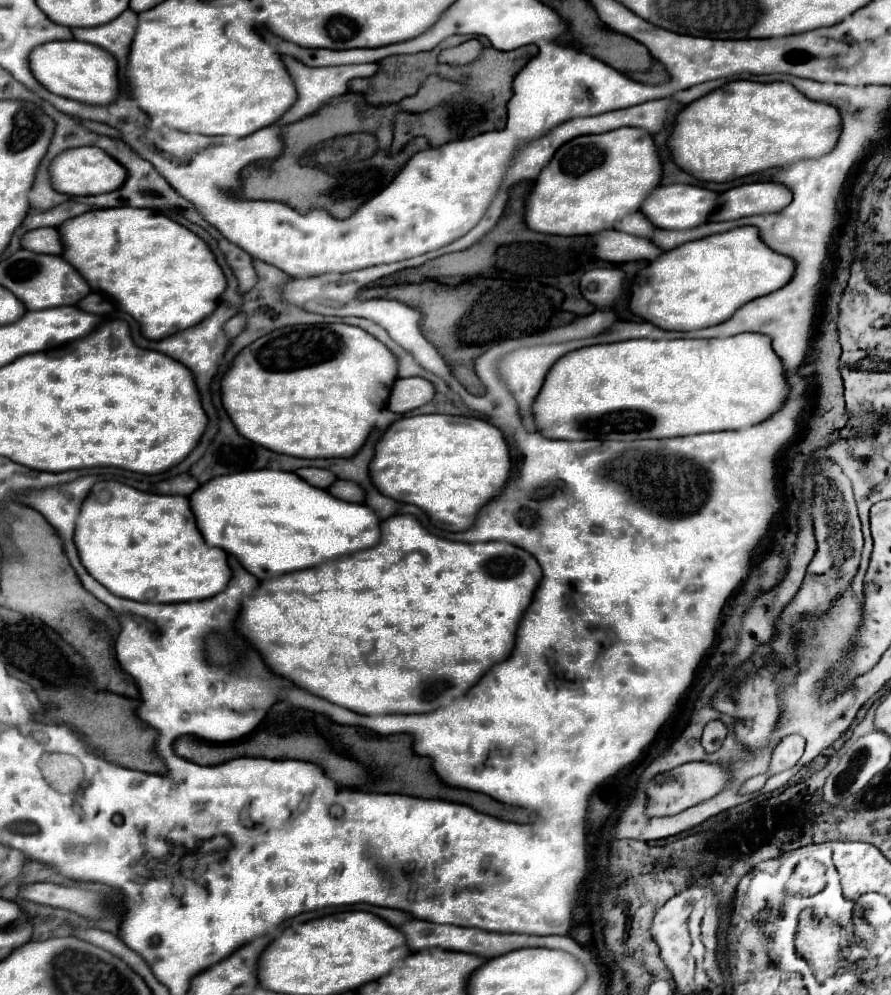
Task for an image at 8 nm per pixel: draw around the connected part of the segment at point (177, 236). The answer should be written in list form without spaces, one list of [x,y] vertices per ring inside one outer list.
[[[112,207],[112,209],[92,209],[78,217],[64,221],[58,227],[62,239],[62,257],[78,269],[78,273],[86,279],[92,291],[100,291],[110,295],[118,309],[132,315],[140,331],[146,339],[162,339],[178,329],[186,329],[188,325],[196,325],[218,307],[220,295],[226,289],[226,279],[222,269],[218,267],[208,245],[168,219],[166,215],[158,215],[152,209],[136,209],[136,207]]]

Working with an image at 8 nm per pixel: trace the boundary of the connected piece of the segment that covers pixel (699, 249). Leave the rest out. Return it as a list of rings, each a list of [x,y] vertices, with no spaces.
[[[736,227],[726,233],[710,235],[704,239],[688,241],[676,249],[664,251],[656,261],[650,261],[642,271],[638,271],[632,287],[630,287],[630,311],[644,321],[666,329],[666,331],[694,331],[704,329],[710,325],[718,325],[730,315],[734,315],[736,309],[746,305],[746,301],[752,301],[754,297],[762,297],[766,293],[772,293],[774,289],[780,289],[790,279],[790,273],[794,273],[794,261],[788,257],[782,257],[780,253],[774,253],[770,247],[762,245],[762,239],[758,237],[758,229],[754,227]]]

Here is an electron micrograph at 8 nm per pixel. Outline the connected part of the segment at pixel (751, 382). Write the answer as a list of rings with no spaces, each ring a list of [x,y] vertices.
[[[740,333],[724,339],[630,339],[582,347],[560,357],[550,367],[532,403],[532,415],[536,431],[546,439],[664,439],[752,427],[778,411],[786,395],[788,383],[784,379],[784,367],[774,357],[770,341],[758,333]]]

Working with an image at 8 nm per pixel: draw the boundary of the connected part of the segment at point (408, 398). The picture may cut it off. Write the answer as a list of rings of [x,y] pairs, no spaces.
[[[398,377],[398,381],[394,381],[390,389],[388,409],[394,413],[406,413],[428,403],[432,397],[434,387],[430,381],[422,377],[408,377],[408,379]]]

